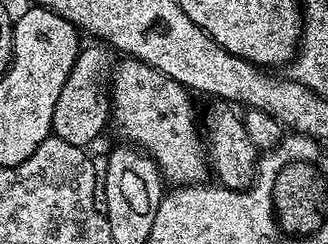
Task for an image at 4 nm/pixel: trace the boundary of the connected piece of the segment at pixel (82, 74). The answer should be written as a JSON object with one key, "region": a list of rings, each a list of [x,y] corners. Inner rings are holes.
{"region":[[[94,43],[94,46],[83,46],[76,56],[75,65],[71,67],[70,75],[66,79],[66,84],[62,85],[58,93],[57,102],[54,105],[54,113],[51,117],[51,127],[53,136],[62,141],[67,141],[70,145],[78,145],[87,148],[89,144],[107,128],[111,118],[111,100],[108,96],[107,79],[112,69],[112,60],[110,61],[111,50],[100,43]]]}

